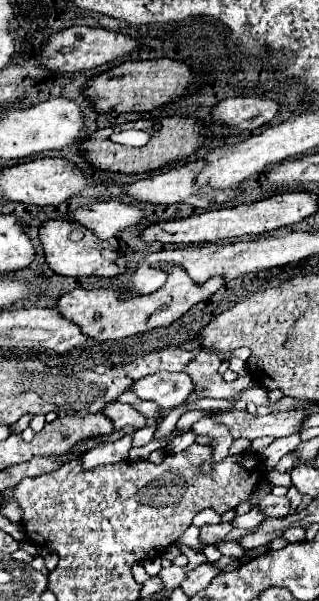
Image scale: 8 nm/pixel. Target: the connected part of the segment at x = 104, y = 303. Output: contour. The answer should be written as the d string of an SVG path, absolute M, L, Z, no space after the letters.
M160 263L156 266L162 266L169 273L167 283L157 293L131 297L129 301L117 301L117 297L113 297L113 289L93 289L93 291L73 289L73 291L61 295L55 309L59 311L61 317L75 323L81 329L81 333L85 333L87 337L93 337L99 341L123 339L129 335L145 333L145 331L155 329L155 327L171 325L183 313L187 313L195 303L207 301L223 285L221 277L215 277L213 281L207 281L205 285L193 285L191 277L187 275L187 271L183 267Z

